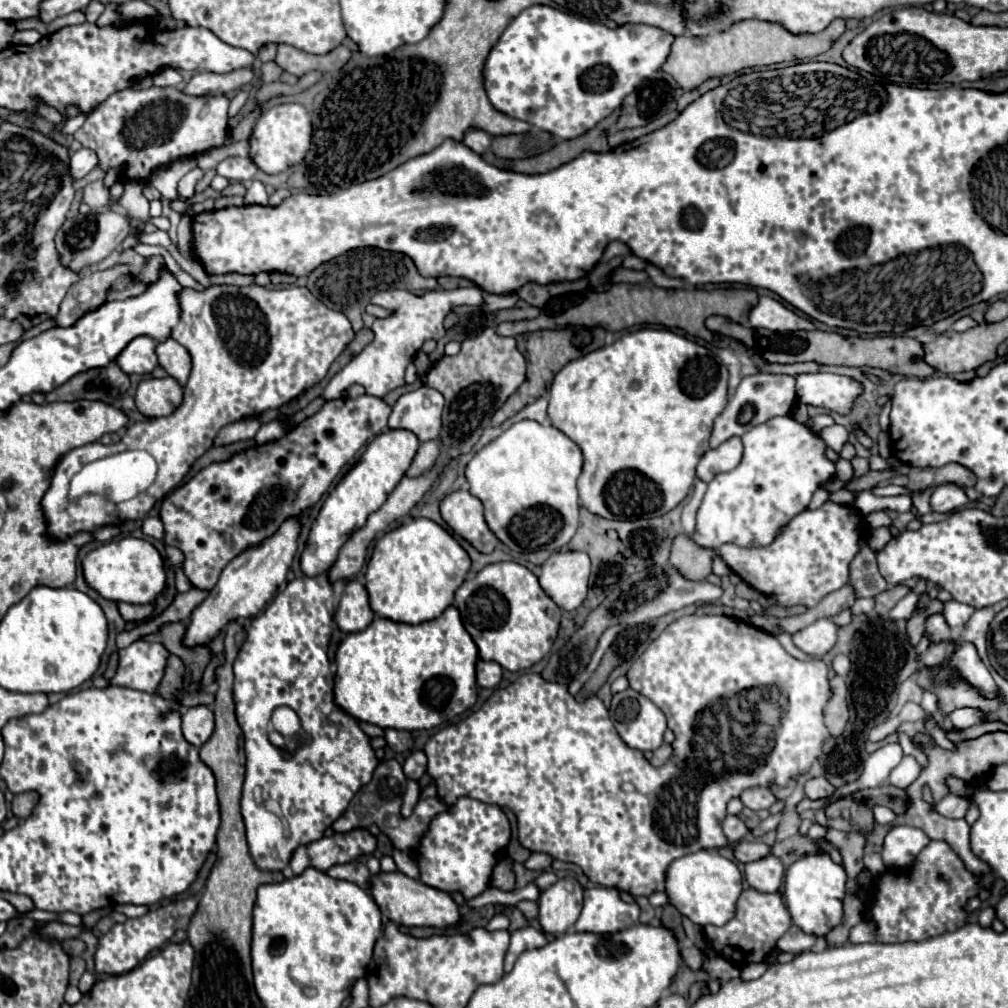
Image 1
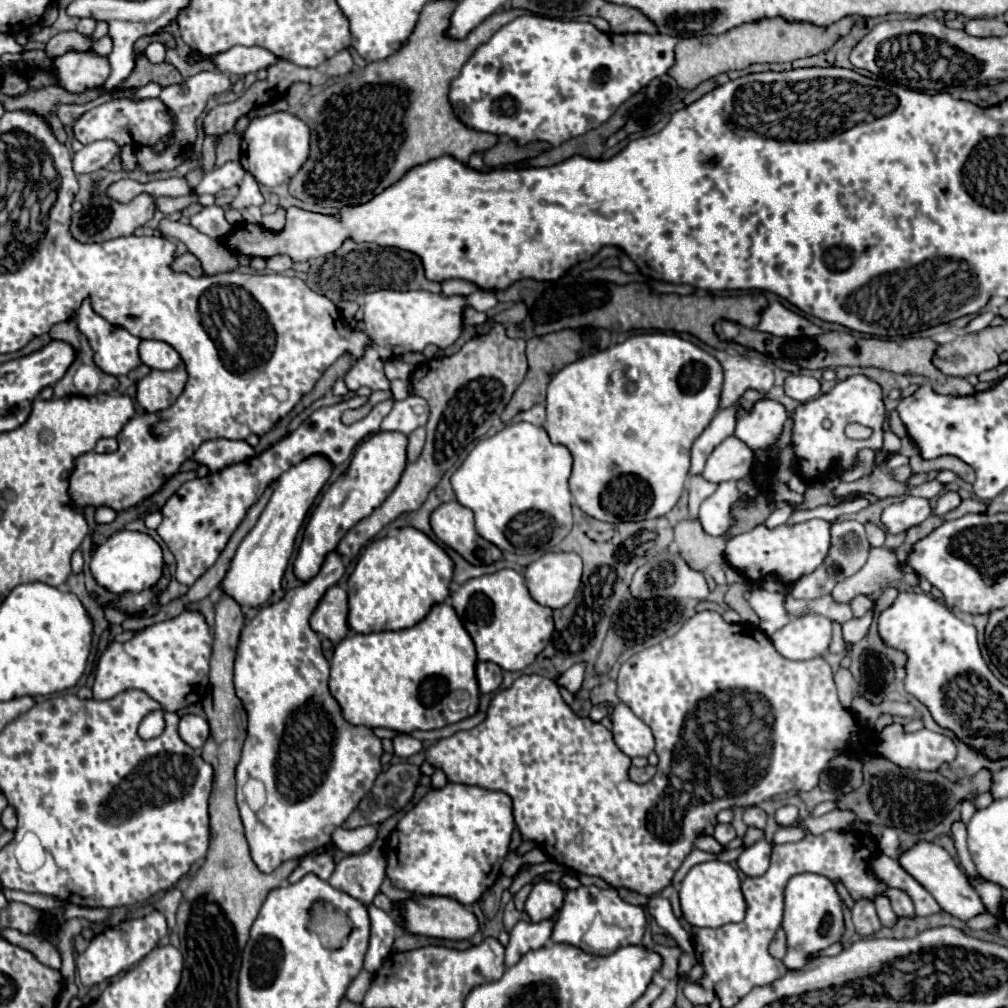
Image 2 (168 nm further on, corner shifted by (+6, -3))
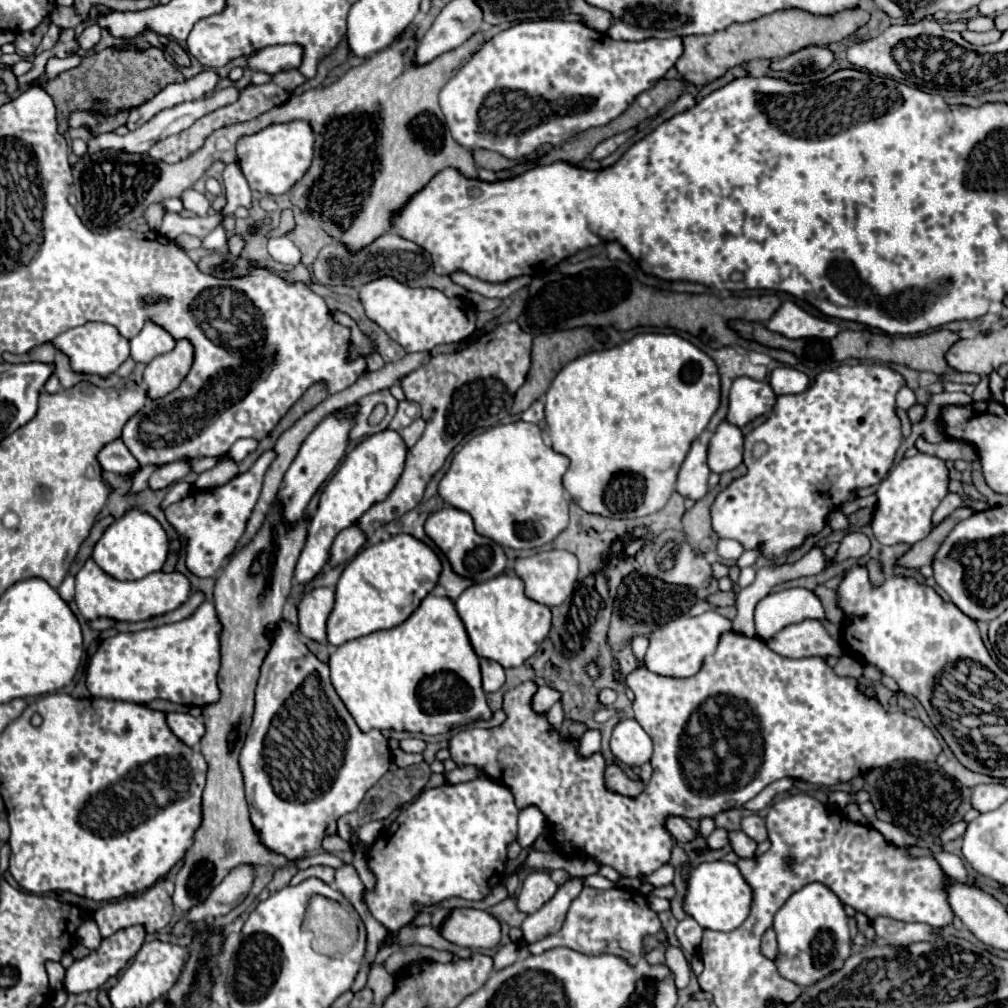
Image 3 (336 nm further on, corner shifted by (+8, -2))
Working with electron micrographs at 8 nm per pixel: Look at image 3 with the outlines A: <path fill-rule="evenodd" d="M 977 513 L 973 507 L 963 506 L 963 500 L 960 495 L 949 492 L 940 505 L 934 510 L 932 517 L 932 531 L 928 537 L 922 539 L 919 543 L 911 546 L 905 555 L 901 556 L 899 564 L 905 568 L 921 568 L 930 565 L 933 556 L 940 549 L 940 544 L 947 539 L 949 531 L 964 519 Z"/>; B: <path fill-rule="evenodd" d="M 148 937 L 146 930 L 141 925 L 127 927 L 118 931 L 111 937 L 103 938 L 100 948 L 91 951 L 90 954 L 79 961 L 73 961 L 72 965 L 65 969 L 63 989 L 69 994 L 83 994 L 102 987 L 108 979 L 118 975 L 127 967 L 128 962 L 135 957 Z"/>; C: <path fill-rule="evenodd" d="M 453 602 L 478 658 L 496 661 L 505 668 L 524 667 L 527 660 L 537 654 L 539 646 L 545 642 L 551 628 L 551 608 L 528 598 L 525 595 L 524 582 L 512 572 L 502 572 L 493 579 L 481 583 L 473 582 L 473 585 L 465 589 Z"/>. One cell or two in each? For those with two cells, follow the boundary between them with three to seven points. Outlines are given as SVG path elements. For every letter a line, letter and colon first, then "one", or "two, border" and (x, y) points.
A: two, border (962, 506), (960, 505), (933, 527)
B: one
C: one

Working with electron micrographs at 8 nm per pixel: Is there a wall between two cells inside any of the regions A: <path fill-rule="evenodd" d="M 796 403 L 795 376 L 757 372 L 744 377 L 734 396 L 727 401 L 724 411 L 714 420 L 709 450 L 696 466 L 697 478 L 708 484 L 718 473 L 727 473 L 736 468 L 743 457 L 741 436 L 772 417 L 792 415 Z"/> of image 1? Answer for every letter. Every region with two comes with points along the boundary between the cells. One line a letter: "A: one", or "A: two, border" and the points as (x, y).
A: two, border (740, 436), (731, 436), (718, 446), (709, 448)

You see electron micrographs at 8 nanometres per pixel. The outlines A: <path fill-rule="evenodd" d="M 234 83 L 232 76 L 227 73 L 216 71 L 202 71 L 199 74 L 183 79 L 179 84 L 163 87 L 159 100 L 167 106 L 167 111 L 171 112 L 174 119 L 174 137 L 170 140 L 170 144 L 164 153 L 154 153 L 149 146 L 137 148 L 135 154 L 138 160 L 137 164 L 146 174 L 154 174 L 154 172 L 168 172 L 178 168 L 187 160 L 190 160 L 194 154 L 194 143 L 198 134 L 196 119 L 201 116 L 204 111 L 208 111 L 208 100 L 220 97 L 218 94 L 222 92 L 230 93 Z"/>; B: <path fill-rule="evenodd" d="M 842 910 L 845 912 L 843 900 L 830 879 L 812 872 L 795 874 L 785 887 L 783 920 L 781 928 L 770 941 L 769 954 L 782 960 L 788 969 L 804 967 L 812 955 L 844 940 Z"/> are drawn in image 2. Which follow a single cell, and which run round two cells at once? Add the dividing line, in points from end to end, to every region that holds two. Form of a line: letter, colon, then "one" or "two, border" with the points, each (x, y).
A: one
B: two, border (781, 926), (786, 936), (786, 952), (783, 959)

